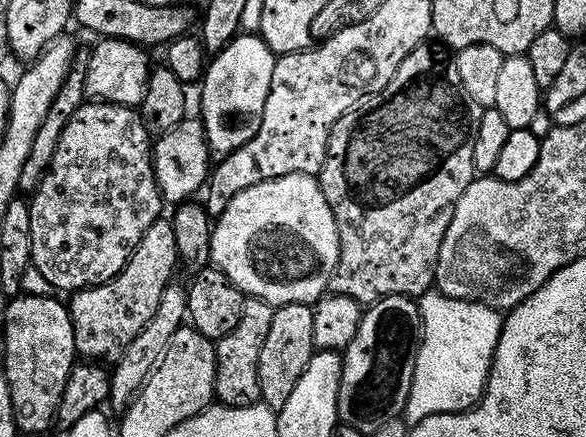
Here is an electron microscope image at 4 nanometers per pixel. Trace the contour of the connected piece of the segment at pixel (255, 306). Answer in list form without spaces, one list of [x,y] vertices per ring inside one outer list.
[[[250,296],[242,302],[242,318],[238,326],[230,330],[216,345],[216,391],[215,399],[221,405],[230,408],[245,408],[260,400],[258,386],[258,354],[262,354],[262,342],[266,342],[266,333],[270,331],[270,322],[274,322],[273,305],[267,304],[257,296]]]

